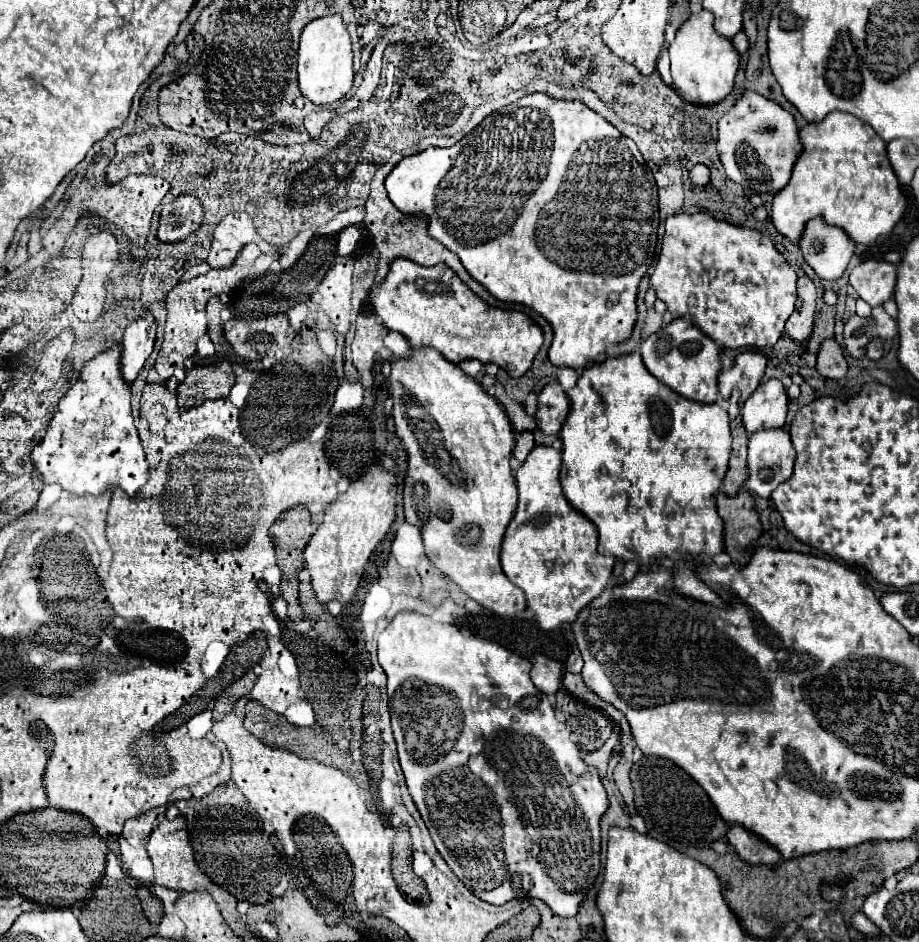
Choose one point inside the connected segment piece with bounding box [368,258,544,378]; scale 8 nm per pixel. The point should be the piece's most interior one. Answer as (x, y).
(431, 306)

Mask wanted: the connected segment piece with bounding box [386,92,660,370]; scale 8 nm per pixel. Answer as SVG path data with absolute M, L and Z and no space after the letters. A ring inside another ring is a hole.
M534 92L534 94L528 94L528 96L524 96L524 98L516 100L516 102L512 102L512 104L508 104L508 106L504 106L504 108L492 112L492 114L488 114L488 116L486 116L486 118L484 118L470 134L466 134L466 136L464 136L460 142L456 142L454 146L450 146L450 148L434 148L434 146L432 146L432 148L428 148L426 152L420 152L420 154L414 154L414 156L404 158L404 160L390 172L390 176L386 178L386 190L388 190L388 196L390 196L392 204L394 204L398 210L402 210L402 214L406 214L406 216L414 216L414 214L420 216L420 214L424 214L426 220L428 220L428 234L430 234L434 240L438 240L440 244L444 244L448 250L452 250L452 252L460 258L460 262L464 264L464 268L468 270L468 274L472 274L472 278L474 278L476 282L480 282L490 294L494 294L496 300L500 300L500 302L510 302L510 304L528 306L528 308L532 308L534 312L538 312L540 316L544 316L544 318L552 324L554 342L552 342L552 346L550 346L548 356L550 356L550 362L552 362L554 366L568 366L568 368L574 368L574 370L584 370L584 366L586 366L588 360L596 360L600 354L602 354L602 356L606 354L606 342L620 344L620 342L624 342L624 340L630 338L632 326L634 326L634 322L636 322L636 290L638 290L638 284L640 284L642 276L648 272L648 268L650 268L650 264L652 264L652 260L654 260L654 250L656 250L656 230L658 230L658 222L660 222L660 218L658 218L658 190L656 190L656 182L654 182L652 170L646 166L646 162L644 162L640 150L636 148L636 144L634 144L630 138L622 136L608 120L604 120L600 114L596 114L596 112L590 110L588 106L586 106L586 118L550 122L550 114L554 114L554 102L556 102L556 98L552 98L552 96L544 94L544 92ZM622 162L628 164L628 168L630 168L632 174L634 174L634 180L630 180L630 170L624 170L624 164L622 164ZM638 180L646 180L646 190L650 192L650 196L654 196L654 206L652 206L650 198L646 196L646 190L634 186L634 182L638 182Z

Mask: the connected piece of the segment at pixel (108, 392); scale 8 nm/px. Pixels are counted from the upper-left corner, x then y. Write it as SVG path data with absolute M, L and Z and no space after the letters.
M142 314L126 328L122 346L96 354L84 364L78 382L62 396L44 440L30 452L32 466L42 484L60 484L74 496L100 496L108 490L122 488L132 500L140 498L150 478L150 466L130 412L128 384L136 380L146 358L152 354L154 338L154 316Z

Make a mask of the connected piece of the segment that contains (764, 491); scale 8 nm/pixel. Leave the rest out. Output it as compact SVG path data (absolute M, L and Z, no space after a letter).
M786 426L760 430L752 434L748 444L748 478L744 486L760 498L770 498L772 490L782 482L786 482L794 472L794 458L796 454L794 454L794 446L790 442L790 432L786 430Z

